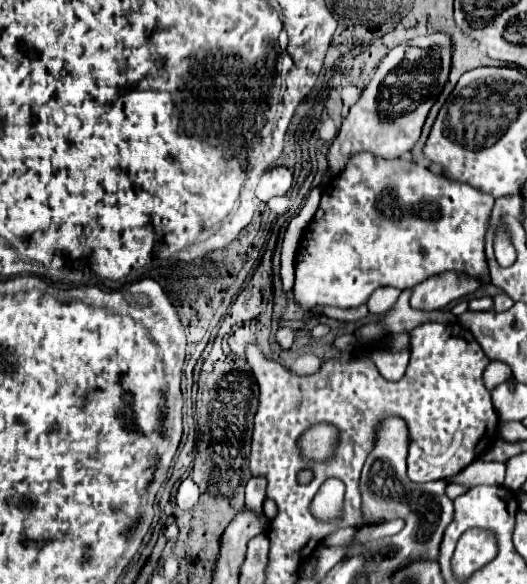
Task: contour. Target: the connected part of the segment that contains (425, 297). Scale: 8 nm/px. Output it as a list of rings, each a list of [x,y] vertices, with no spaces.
[[[444,272],[440,276],[416,284],[412,288],[410,306],[414,310],[426,310],[426,312],[440,310],[452,300],[474,292],[478,286],[480,282],[474,278],[466,278],[464,274],[456,274],[456,272]]]

